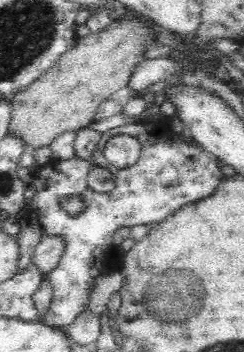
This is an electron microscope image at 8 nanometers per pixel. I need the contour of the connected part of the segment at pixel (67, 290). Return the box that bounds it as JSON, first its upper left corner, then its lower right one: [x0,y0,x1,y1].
[26,124,226,329]

